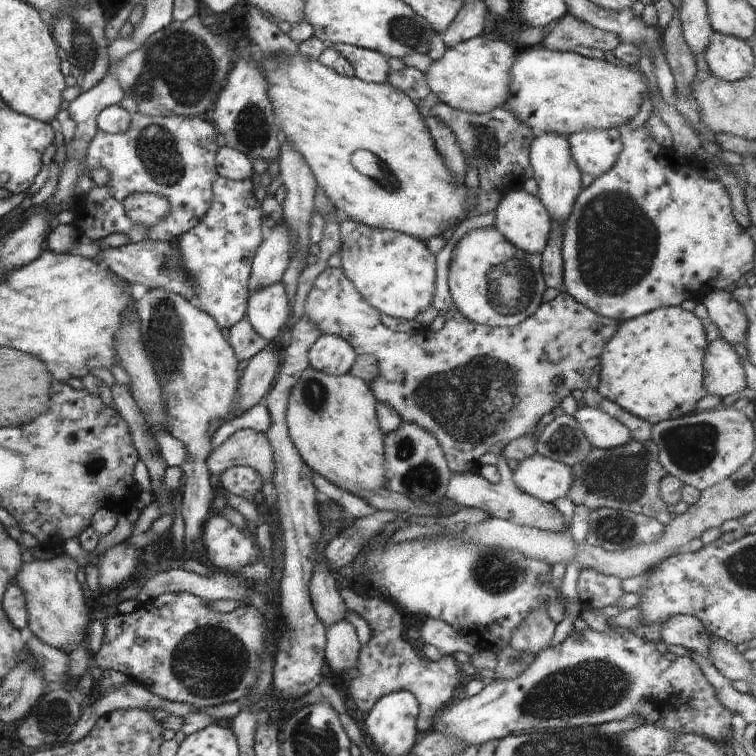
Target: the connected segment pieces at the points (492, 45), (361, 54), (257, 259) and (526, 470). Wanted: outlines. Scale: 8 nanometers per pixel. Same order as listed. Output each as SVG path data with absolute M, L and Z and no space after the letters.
M484 36L472 38L468 41L446 48L446 53L440 60L432 62L432 66L425 74L427 88L438 96L441 102L460 111L483 114L491 112L497 107L505 108L505 101L509 96L509 70L515 62L517 47L511 47L504 42L488 40Z
M330 45L338 50L351 64L355 76L363 82L385 84L391 74L389 57L380 52L351 45Z
M278 220L276 226L266 230L266 236L253 257L248 282L250 293L259 287L268 287L281 282L291 260L288 229L286 223Z
M538 452L517 463L513 473L519 490L544 503L565 498L572 485L570 467L541 456Z

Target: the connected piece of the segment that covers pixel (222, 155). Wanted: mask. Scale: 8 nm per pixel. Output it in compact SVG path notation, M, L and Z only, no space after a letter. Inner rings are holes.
M226 146L217 151L215 166L219 177L235 182L251 179L254 173L253 164L242 152Z

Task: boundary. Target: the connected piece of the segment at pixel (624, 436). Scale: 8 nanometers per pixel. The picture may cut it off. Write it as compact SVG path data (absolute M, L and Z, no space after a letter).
M584 406L584 408L578 408L572 417L580 426L585 439L596 449L617 448L627 444L631 438L626 426L614 418L608 417L608 414L599 408Z

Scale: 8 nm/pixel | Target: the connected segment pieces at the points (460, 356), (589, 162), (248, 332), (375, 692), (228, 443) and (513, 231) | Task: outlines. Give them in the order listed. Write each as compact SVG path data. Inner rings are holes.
M328 268L324 270L314 282L314 287L310 290L308 298L306 298L306 306L304 310L304 317L313 321L313 324L318 328L318 331L323 335L335 335L343 340L346 340L356 354L371 355L377 361L379 369L378 375L368 384L372 395L378 403L386 404L393 407L396 413L401 417L401 423L411 423L428 433L431 433L439 443L442 453L445 455L449 463L449 470L454 473L468 473L474 471L479 466L480 458L488 452L494 452L498 455L504 448L512 442L525 434L530 434L537 429L540 429L544 421L551 417L551 411L557 406L560 406L561 401L567 396L571 395L572 391L578 389L586 391L589 386L589 378L594 371L594 367L600 363L601 351L610 338L616 333L616 328L619 324L615 319L605 318L592 312L586 306L574 301L567 293L560 293L552 302L542 304L535 314L532 314L526 321L523 321L519 326L508 329L505 327L490 327L487 325L480 325L479 323L467 320L457 310L452 310L447 316L447 321L442 330L433 332L429 328L423 327L411 334L396 333L389 330L382 325L380 319L380 312L371 308L354 289L354 286L348 281L344 275L343 269ZM560 376L562 384L560 386L554 385L554 378Z
M616 128L582 130L569 135L567 142L579 172L593 179L611 170L622 151Z
M247 318L228 330L228 345L233 349L237 362L251 360L269 346L269 341L256 333Z
M351 587L340 591L346 608L350 612L364 618L370 627L370 640L362 646L358 657L358 678L352 679L348 686L348 694L354 699L358 710L366 712L386 694L396 691L411 692L420 704L420 716L417 716L419 736L431 731L434 716L452 700L454 688L458 686L457 663L453 655L444 655L439 661L428 661L422 656L421 650L416 652L408 642L402 640L402 614L392 601L384 598L364 598L354 592Z
M241 429L228 434L227 440L207 459L211 476L219 476L235 465L254 469L263 485L271 482L275 472L274 450L264 433Z
M523 189L509 191L498 202L494 214L496 215L494 227L513 246L521 249L524 253L541 254L545 250L551 232L551 220L537 196L532 196Z

